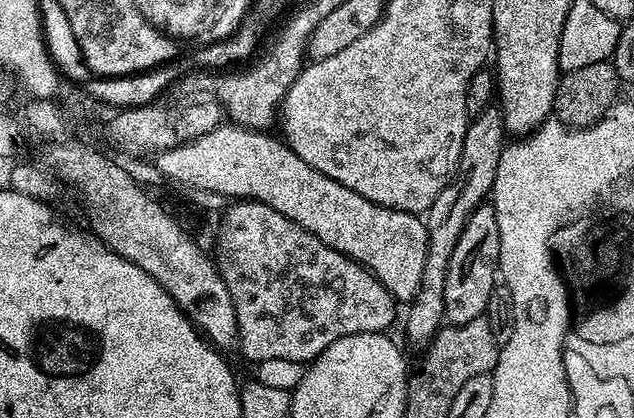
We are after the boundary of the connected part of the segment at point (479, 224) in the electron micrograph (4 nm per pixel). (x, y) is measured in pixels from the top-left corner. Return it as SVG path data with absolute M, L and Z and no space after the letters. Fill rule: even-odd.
M483 203L468 219L448 265L448 275L444 281L444 311L449 324L472 323L472 319L485 314L488 299L500 277L499 255L500 231L496 227L496 211L493 204Z

